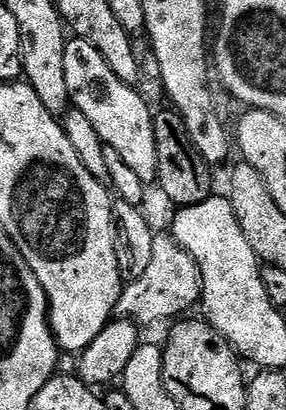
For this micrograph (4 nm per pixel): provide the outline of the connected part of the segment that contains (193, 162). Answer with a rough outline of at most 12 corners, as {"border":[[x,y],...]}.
{"border":[[174,108],[154,114],[157,186],[175,207],[213,196],[212,166]]}

